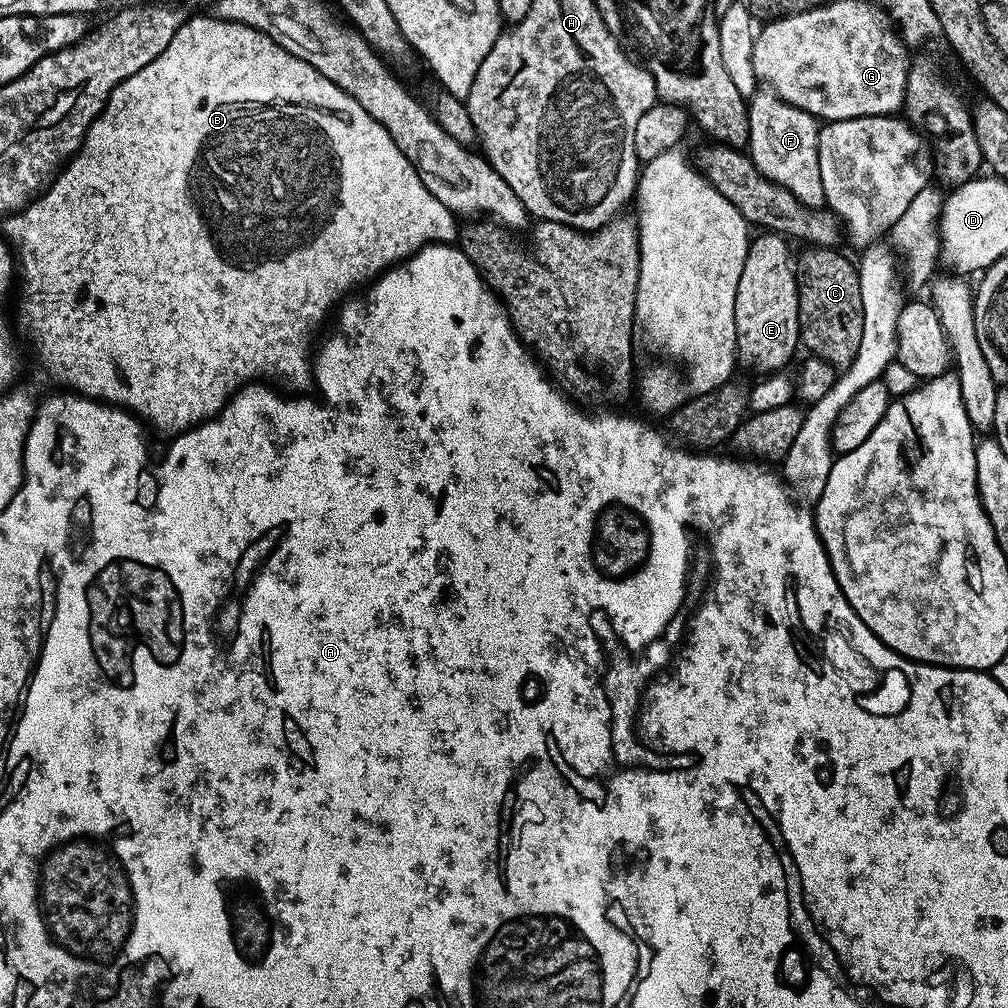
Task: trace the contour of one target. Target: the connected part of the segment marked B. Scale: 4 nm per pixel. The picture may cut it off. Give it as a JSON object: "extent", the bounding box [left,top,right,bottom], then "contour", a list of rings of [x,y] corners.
{"extent":[2,14,458,434],"contour":[[[212,14],[195,16],[184,21],[178,34],[170,38],[170,46],[166,46],[166,50],[162,50],[162,54],[158,54],[158,58],[154,58],[150,66],[142,66],[138,74],[126,78],[112,91],[106,106],[100,112],[100,117],[88,127],[88,132],[84,135],[84,143],[80,145],[80,149],[67,165],[57,172],[56,179],[27,208],[19,214],[5,216],[2,220],[3,239],[7,240],[14,249],[14,256],[18,261],[18,276],[19,279],[20,276],[24,279],[24,293],[20,296],[20,320],[24,323],[29,338],[32,339],[32,348],[36,351],[41,366],[60,383],[57,385],[81,396],[91,396],[103,403],[125,409],[141,421],[149,425],[152,423],[158,431],[172,432],[171,434],[186,432],[189,428],[194,428],[197,424],[203,424],[204,421],[217,416],[230,397],[239,392],[245,384],[281,380],[282,383],[293,384],[296,388],[304,388],[307,384],[309,387],[314,380],[313,361],[310,359],[310,349],[313,347],[312,335],[315,334],[316,327],[327,318],[328,311],[330,316],[333,309],[349,293],[356,290],[351,288],[356,288],[359,284],[367,285],[392,265],[407,260],[419,248],[430,244],[452,244],[458,236],[458,227],[456,228],[458,220],[454,213],[446,206],[442,206],[442,202],[438,202],[438,198],[434,198],[430,190],[426,190],[422,178],[418,178],[416,168],[404,157],[402,150],[394,146],[394,138],[390,138],[384,127],[374,118],[370,118],[370,114],[366,114],[366,110],[362,110],[362,106],[358,106],[358,102],[354,102],[350,94],[346,94],[337,84],[330,82],[330,78],[322,78],[322,74],[318,74],[318,70],[314,70],[312,64],[307,64],[302,58],[294,58],[294,54],[282,50],[280,44],[275,44],[269,36],[264,36],[258,30],[246,24],[235,24],[232,20],[219,19]]]}

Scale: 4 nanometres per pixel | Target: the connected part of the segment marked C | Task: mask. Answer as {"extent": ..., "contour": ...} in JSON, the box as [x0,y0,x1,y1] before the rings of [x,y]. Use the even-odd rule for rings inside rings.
{"extent":[795,246,864,370],"contour":[[[808,246],[803,249],[805,252],[799,253],[798,259],[795,261],[796,285],[800,288],[800,343],[806,349],[809,348],[813,357],[825,360],[837,370],[849,368],[854,362],[854,354],[858,354],[858,346],[862,346],[862,322],[864,321],[864,307],[862,306],[862,294],[860,293],[860,274],[855,263],[852,264],[846,257],[836,248],[821,248],[819,246]]]}

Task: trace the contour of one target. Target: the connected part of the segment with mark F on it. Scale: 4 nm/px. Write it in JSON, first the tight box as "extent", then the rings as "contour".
{"extent":[747,90,825,210],"contour":[[[758,90],[748,100],[748,121],[750,122],[750,134],[748,135],[747,151],[752,157],[754,166],[770,182],[790,190],[798,202],[808,208],[817,210],[825,207],[824,191],[822,190],[822,174],[818,170],[818,134],[821,125],[815,116],[803,112],[801,108],[790,106],[780,96],[771,90]]]}

